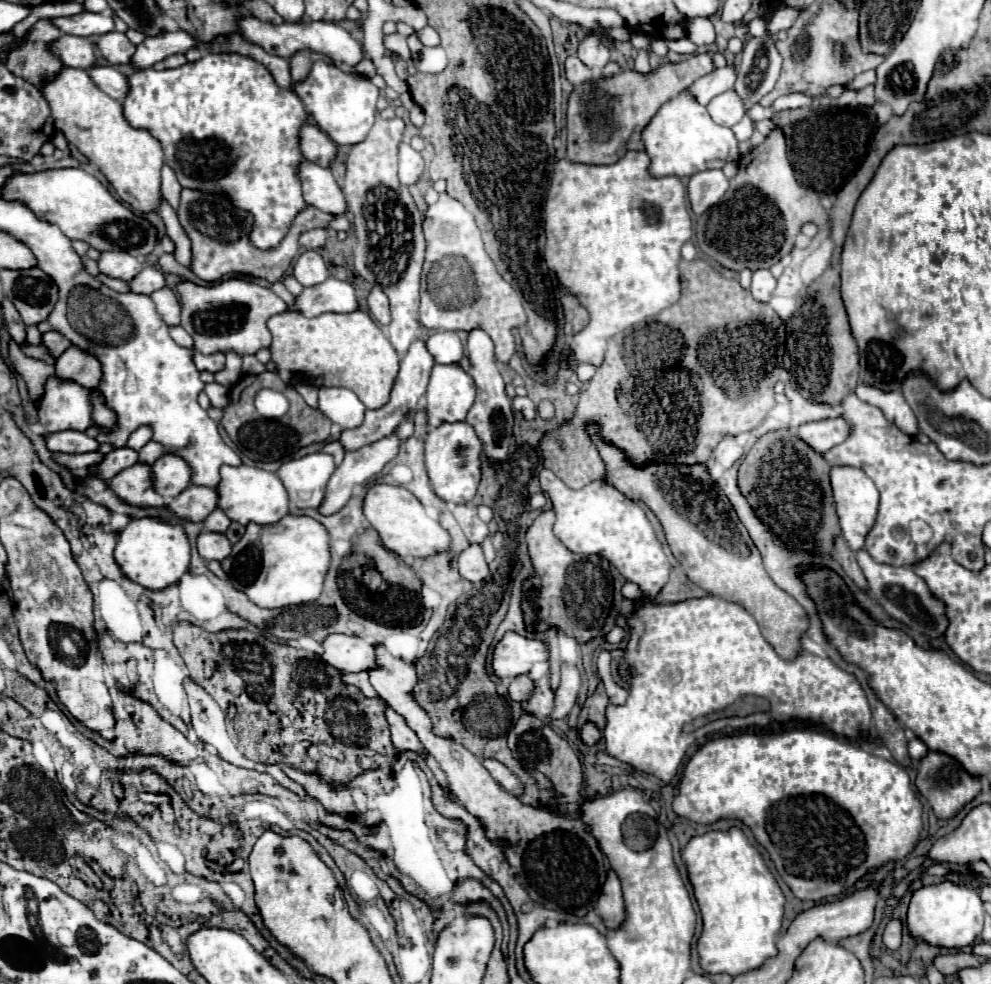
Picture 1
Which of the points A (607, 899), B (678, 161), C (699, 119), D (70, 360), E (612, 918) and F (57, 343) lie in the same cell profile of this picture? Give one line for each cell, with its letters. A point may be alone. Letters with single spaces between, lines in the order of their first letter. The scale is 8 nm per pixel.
A E
B C
D
F

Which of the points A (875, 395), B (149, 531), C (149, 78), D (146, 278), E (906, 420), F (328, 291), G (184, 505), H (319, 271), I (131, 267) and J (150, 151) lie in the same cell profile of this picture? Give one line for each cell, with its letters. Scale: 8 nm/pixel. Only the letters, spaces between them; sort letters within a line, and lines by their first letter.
A E
B
C
D
F
G
H
I
J

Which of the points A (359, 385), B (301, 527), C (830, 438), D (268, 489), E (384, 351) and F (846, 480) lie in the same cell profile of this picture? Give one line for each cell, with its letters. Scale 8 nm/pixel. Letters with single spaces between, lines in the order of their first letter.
A E
B
C
D
F

